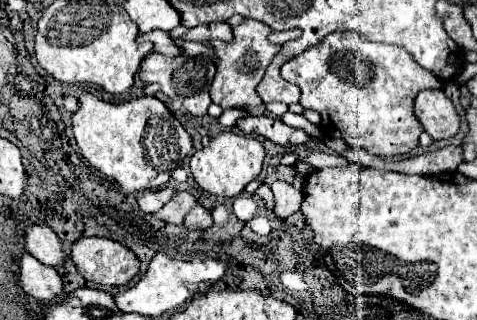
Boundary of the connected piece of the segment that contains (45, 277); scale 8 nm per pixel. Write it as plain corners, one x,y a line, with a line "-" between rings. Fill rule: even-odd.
22,255
20,257
20,285
22,289
34,297
38,303
50,303
62,297
62,277
54,267
42,265
38,259
32,255

